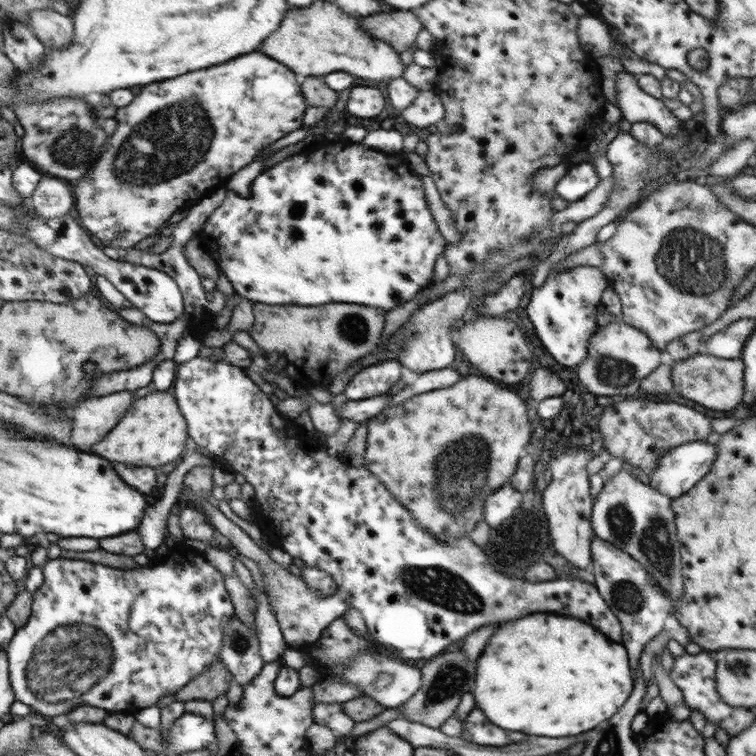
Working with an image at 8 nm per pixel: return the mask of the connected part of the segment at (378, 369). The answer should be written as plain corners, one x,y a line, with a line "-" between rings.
382,362
360,369
344,389
348,400
364,400
386,394
404,375
403,366
398,362

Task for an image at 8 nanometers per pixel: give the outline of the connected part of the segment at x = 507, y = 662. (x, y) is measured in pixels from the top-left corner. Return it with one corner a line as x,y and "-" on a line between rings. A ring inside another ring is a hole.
530,614
500,626
490,638
490,644
478,658
476,686
472,696
476,706
504,730
548,738
576,736
614,716
630,697
632,672
628,655
622,644
608,640
603,631
598,632
595,626
586,622
556,614

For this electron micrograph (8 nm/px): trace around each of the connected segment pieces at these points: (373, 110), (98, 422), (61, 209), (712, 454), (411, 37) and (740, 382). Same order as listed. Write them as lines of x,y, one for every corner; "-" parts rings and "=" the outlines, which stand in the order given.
355,85
348,98
349,114
352,116
352,121
367,122
362,118
374,118
384,110
384,96
380,94
380,90
375,87
369,87
365,85
=
132,390
102,397
92,397
72,408
73,422
76,426
70,447
88,452
106,438
128,414
128,410
138,400
=
47,174
41,180
34,196
30,198
30,202
39,217
52,220
66,216
76,207
77,196
73,183
=
706,440
680,445
659,458
659,465
655,468
655,472
649,474
651,486
658,487
663,494
678,498
694,489
700,480
707,476
716,458
718,458
718,446
707,443
=
392,10
362,17
362,24
372,35
391,43
400,53
414,44
418,32
423,29
415,10
=
699,352
686,360
671,362
671,366
673,388
680,396
698,404
704,402
704,406
710,410
732,410
743,402
746,392
746,367
740,359
716,358

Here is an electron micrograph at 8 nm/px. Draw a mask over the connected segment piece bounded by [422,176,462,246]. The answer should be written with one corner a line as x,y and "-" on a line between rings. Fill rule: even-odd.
423,176
423,187
426,193
428,206
432,211
432,218
442,234
442,238
446,240
446,246
449,244
458,244
462,240
462,233
456,227
456,220
452,219
452,212
445,206
445,202
440,198
437,186
432,182
431,176

